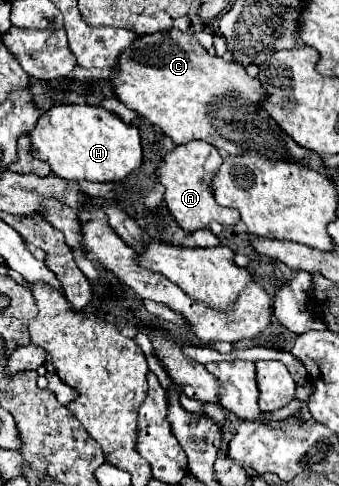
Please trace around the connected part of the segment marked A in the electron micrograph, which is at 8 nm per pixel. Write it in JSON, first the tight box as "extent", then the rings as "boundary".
{"extent":[157,141,241,231],"boundary":[[[191,141],[187,145],[177,145],[173,151],[165,155],[165,163],[159,167],[157,175],[159,181],[165,185],[165,201],[179,225],[185,231],[197,231],[197,229],[207,229],[211,221],[217,221],[221,225],[237,225],[241,221],[239,211],[221,207],[215,201],[215,195],[211,191],[211,181],[217,175],[219,167],[223,163],[223,157],[213,145],[207,145],[205,141]]]}

